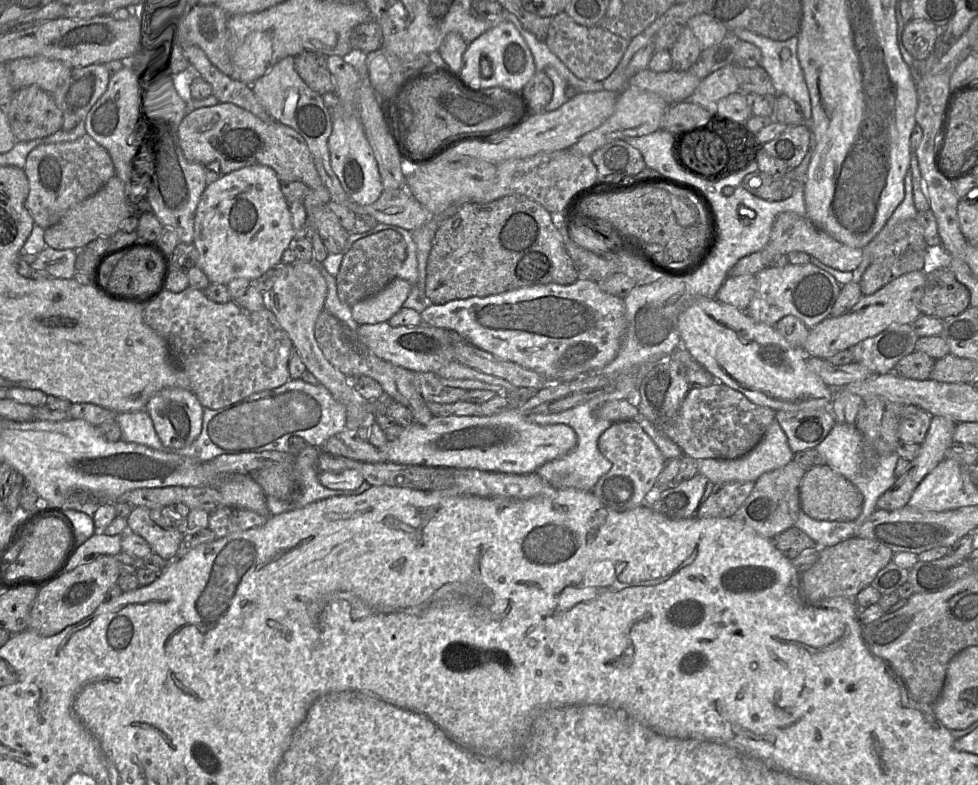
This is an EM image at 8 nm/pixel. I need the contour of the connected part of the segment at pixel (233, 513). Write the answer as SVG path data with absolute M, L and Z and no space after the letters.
M224 507L209 514L209 529L217 538L265 525L267 517L253 511Z

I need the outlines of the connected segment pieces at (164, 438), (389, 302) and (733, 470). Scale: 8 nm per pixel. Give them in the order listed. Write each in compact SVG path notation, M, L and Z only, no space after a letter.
M165 388L149 400L145 411L149 414L162 444L171 451L181 451L189 447L201 433L203 406L189 389Z
M395 278L377 294L354 304L352 318L359 325L387 322L403 307L411 288L408 281Z
M774 419L760 442L747 454L734 459L698 459L698 473L706 476L713 484L728 482L755 482L762 474L781 468L792 461L794 453L789 447L787 436Z

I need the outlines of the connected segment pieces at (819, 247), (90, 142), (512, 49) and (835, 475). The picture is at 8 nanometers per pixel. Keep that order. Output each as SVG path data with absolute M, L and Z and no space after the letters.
M782 212L774 220L768 243L759 251L741 258L730 270L730 276L756 275L779 254L801 251L840 271L853 272L861 263L863 248L847 246L816 227L806 216L794 212Z
M87 133L72 142L37 146L28 154L24 171L30 186L27 208L43 229L58 223L70 208L96 194L116 175L108 151Z
M506 20L485 31L467 45L459 71L463 82L469 88L478 91L524 88L535 72L533 55L528 45L514 24Z
M826 463L807 469L800 484L800 509L809 517L824 521L849 521L862 509L863 496L857 487Z

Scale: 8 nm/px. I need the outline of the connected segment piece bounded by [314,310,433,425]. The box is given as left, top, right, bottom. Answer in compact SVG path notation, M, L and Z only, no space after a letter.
M323 310L315 323L314 335L327 361L348 378L368 376L376 380L388 396L406 406L420 425L427 424L433 417L426 402L412 383L412 371L377 357L344 322Z

